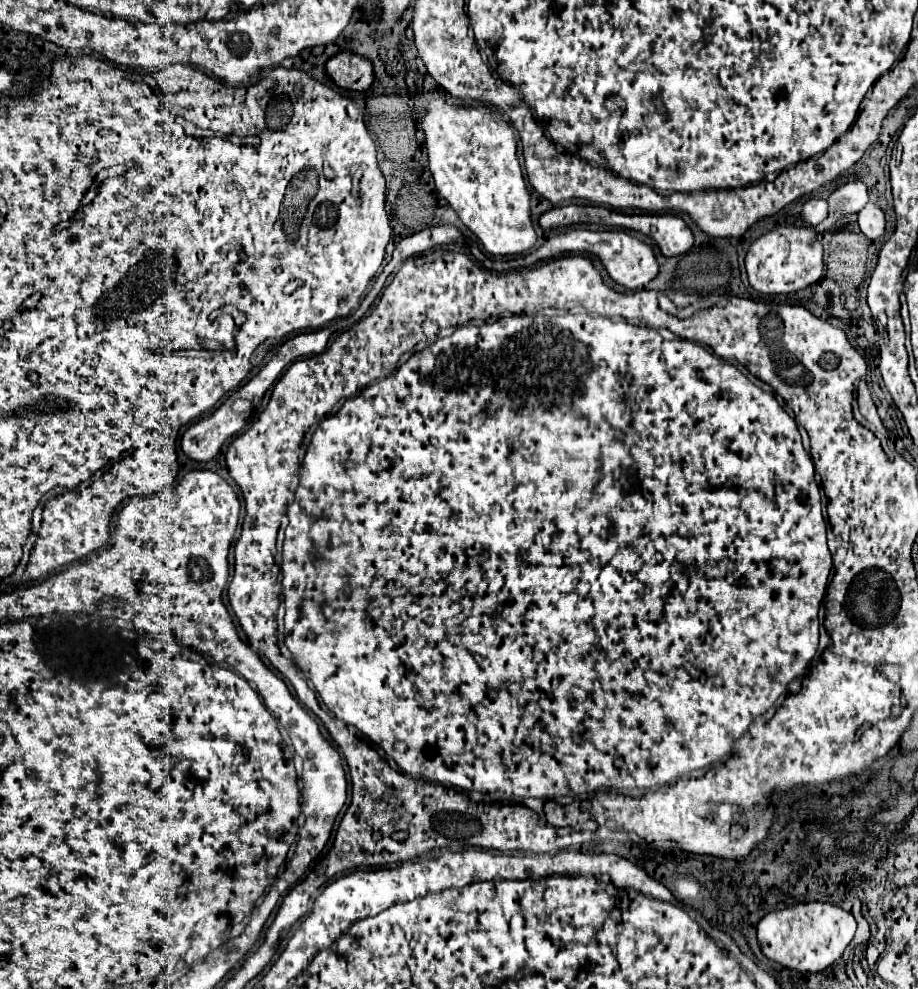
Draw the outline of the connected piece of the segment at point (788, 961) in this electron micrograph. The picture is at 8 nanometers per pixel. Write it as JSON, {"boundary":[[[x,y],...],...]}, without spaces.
{"boundary":[[[800,903],[782,911],[772,911],[758,923],[758,943],[762,953],[786,969],[798,973],[822,973],[832,967],[852,941],[854,917],[830,903]]]}

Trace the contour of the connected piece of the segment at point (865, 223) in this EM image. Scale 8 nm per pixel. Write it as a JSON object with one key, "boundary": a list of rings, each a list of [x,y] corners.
{"boundary":[[[866,205],[860,213],[858,213],[858,225],[862,229],[862,233],[868,239],[878,239],[884,235],[886,229],[886,217],[884,211],[878,205]]]}

